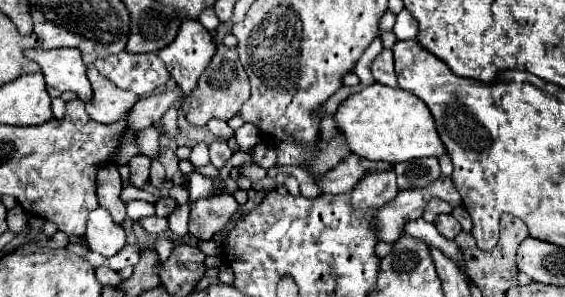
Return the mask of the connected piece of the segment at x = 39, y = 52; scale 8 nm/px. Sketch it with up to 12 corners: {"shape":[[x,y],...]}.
{"shape":[[26,49],[50,97],[92,95],[78,49]]}

